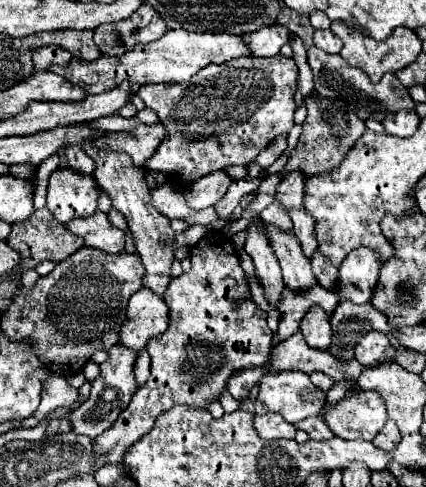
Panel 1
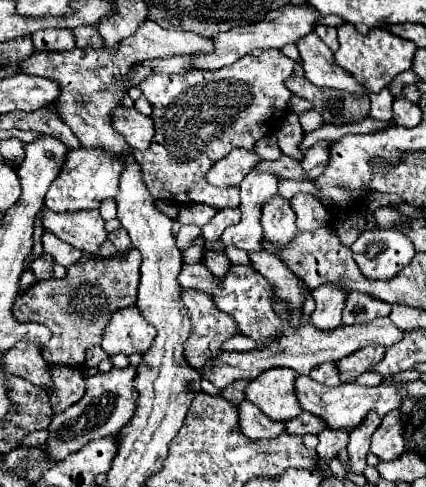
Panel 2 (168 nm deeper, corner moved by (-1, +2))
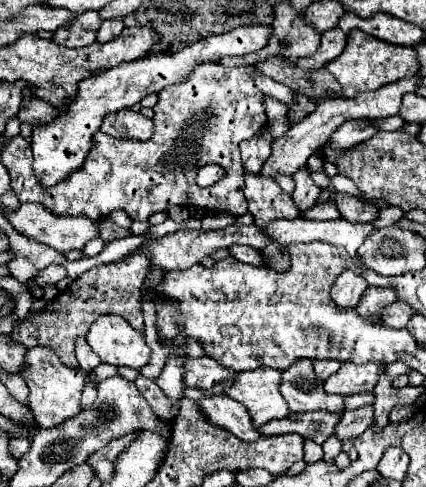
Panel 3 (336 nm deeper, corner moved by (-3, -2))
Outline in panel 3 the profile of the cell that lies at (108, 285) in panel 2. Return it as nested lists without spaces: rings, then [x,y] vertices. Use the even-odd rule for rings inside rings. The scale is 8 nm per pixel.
[[[131,253],[121,261],[93,267],[79,275],[63,293],[59,293],[53,301],[45,303],[43,309],[33,311],[27,319],[19,321],[9,337],[19,343],[43,345],[49,347],[61,363],[67,367],[79,367],[75,357],[75,341],[89,333],[91,323],[105,313],[117,313],[125,317],[135,329],[143,331],[143,311],[141,311],[141,285],[145,283],[145,275],[149,271],[149,259],[143,253]]]

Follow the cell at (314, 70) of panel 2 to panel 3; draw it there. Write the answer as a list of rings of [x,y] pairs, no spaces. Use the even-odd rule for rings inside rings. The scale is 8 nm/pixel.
[[[287,1],[275,5],[273,27],[275,33],[269,39],[267,47],[244,56],[223,57],[218,63],[225,67],[254,65],[260,60],[265,60],[269,55],[299,59],[313,55],[319,47],[321,33],[317,33],[311,25],[307,25],[305,19],[301,19],[301,13],[295,11]]]

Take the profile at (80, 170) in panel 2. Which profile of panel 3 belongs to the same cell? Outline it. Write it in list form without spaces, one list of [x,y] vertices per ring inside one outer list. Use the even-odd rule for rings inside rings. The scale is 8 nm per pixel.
[[[205,63],[197,67],[185,83],[165,87],[165,91],[157,93],[159,99],[153,107],[155,111],[155,133],[149,141],[125,141],[115,139],[105,133],[97,133],[93,137],[93,147],[83,163],[81,169],[73,171],[65,181],[53,185],[49,191],[45,191],[36,179],[33,170],[33,154],[29,141],[21,135],[13,137],[9,145],[1,153],[1,161],[7,167],[11,175],[11,187],[20,202],[33,202],[45,205],[55,215],[87,215],[91,221],[99,221],[101,217],[107,217],[115,209],[123,209],[129,213],[133,221],[147,221],[149,215],[157,211],[165,211],[173,205],[183,207],[201,207],[205,211],[225,211],[231,215],[243,215],[247,213],[245,201],[229,201],[229,175],[241,173],[241,165],[237,165],[237,145],[243,139],[249,139],[255,135],[255,131],[261,131],[261,127],[267,125],[265,115],[265,95],[255,85],[255,75],[259,69],[255,65],[239,65],[239,67],[223,67],[219,63]],[[217,163],[223,169],[227,169],[227,177],[223,177],[219,183],[211,185],[209,189],[201,189],[195,183],[197,171],[207,165]]]

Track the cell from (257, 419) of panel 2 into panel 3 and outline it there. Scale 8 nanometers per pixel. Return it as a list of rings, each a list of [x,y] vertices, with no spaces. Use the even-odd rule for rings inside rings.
[[[213,395],[199,399],[197,403],[201,403],[201,409],[211,423],[231,431],[241,441],[257,441],[261,437],[261,431],[253,427],[253,419],[249,419],[249,411],[245,411],[245,407],[241,407],[235,399],[227,395]]]

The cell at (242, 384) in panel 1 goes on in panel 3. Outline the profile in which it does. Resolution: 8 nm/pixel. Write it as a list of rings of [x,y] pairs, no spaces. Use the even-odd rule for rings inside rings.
[[[199,357],[185,361],[185,385],[197,389],[211,389],[219,381],[231,381],[237,377],[235,371],[221,367],[213,357]]]

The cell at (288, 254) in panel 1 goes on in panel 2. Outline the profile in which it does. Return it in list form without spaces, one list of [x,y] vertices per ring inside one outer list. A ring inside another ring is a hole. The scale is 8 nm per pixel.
[[[279,193],[263,203],[261,227],[265,239],[271,239],[271,243],[289,243],[295,235],[295,213],[289,201],[283,199]]]

